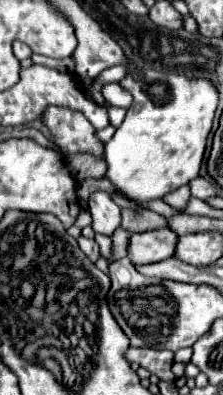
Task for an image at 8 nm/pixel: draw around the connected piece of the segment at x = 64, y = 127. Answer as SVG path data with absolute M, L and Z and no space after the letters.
M48 107L42 121L50 129L54 143L62 149L64 155L76 151L92 153L96 157L104 155L104 145L94 135L96 129L86 121L82 113L60 107Z

